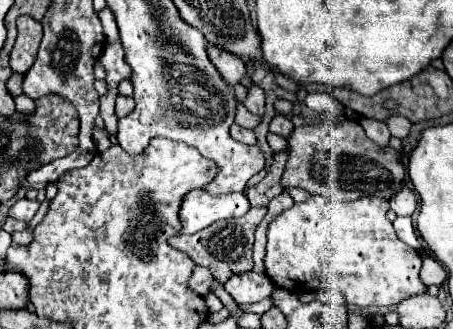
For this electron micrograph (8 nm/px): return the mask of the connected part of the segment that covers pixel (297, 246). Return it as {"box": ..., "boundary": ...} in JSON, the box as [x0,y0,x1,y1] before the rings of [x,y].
{"box":[265,195,427,307],"boundary":[[[321,195],[309,197],[309,201],[295,203],[281,211],[267,227],[267,255],[265,273],[269,279],[287,291],[319,291],[337,289],[347,297],[349,305],[357,307],[389,307],[399,305],[403,299],[423,295],[427,287],[419,279],[421,255],[395,237],[395,229],[387,219],[389,203],[383,197],[363,195],[357,201],[341,203]]]}

